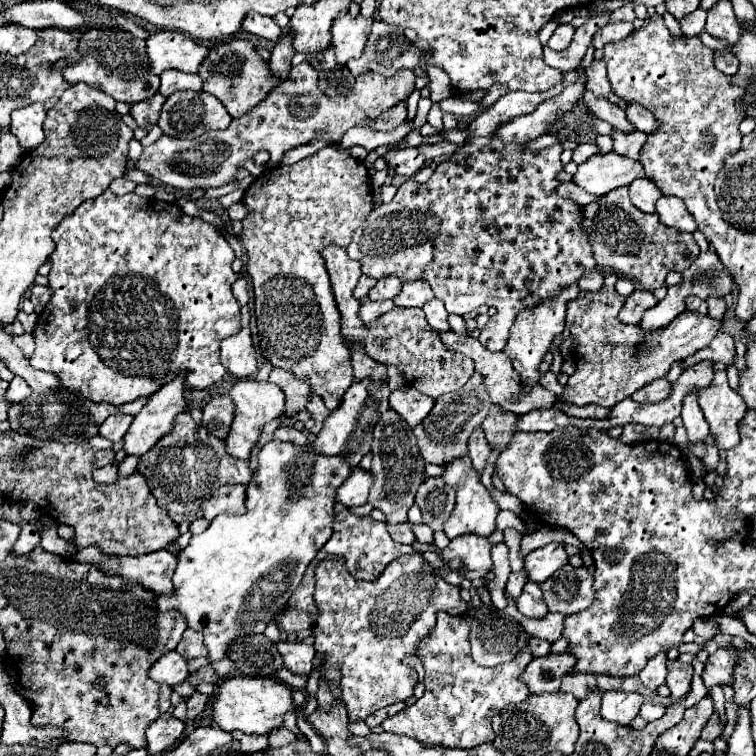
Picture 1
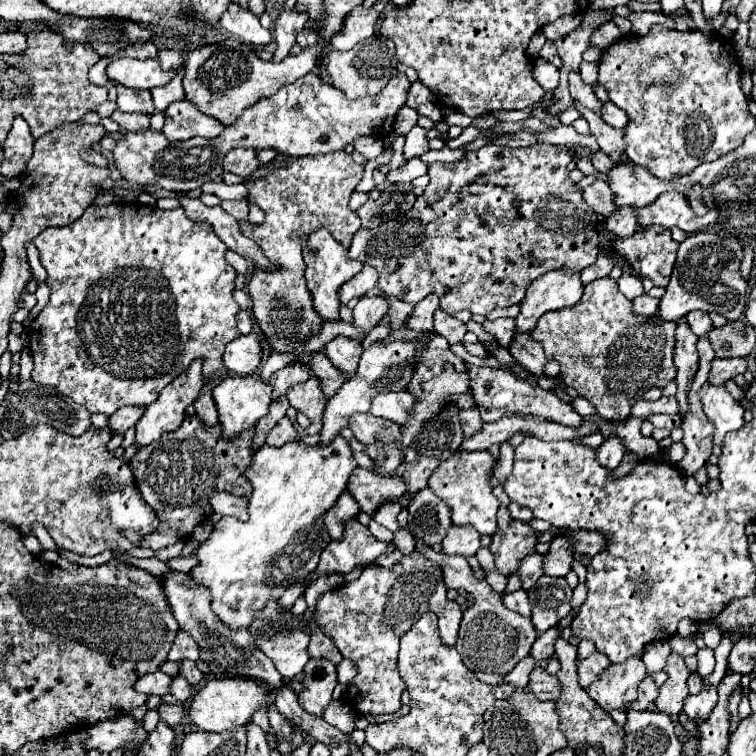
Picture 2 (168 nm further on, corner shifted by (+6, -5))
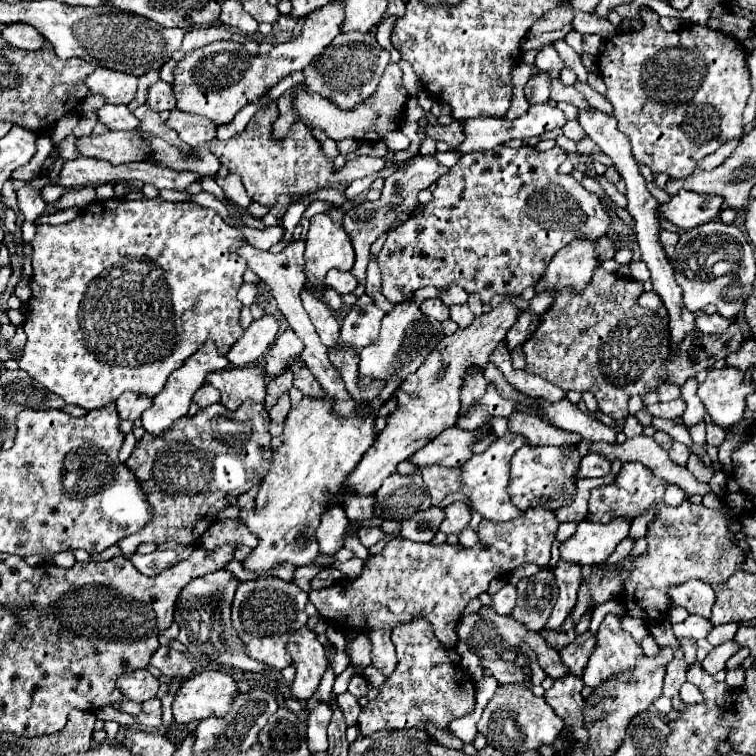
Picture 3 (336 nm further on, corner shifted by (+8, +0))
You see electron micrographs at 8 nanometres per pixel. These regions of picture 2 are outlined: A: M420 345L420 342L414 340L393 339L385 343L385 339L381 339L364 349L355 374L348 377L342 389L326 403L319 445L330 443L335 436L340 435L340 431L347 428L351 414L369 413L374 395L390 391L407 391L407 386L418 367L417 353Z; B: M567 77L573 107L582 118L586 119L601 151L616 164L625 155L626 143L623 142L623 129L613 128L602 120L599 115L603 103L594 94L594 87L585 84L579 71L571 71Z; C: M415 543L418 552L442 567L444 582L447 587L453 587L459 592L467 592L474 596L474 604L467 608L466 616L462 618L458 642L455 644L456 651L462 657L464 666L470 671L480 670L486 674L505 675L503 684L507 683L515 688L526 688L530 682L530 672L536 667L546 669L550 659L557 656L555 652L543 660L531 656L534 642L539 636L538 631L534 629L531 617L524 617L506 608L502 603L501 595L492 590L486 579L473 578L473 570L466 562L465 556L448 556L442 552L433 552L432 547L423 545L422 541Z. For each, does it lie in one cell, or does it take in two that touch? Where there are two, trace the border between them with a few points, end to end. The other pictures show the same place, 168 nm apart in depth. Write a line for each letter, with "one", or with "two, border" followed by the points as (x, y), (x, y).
A: one
B: two, border (573, 99), (586, 105), (598, 115)
C: two, border (530, 655), (526, 655), (505, 675)

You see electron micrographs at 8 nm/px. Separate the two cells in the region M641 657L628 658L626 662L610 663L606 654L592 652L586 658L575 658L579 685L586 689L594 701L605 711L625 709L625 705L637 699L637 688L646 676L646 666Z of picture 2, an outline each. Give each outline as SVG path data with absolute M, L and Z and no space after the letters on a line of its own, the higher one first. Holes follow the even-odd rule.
M592 652L586 658L575 658L576 673L578 676L579 685L587 689L595 678L610 665L610 659L606 654L600 652Z
M641 657L610 663L586 689L586 693L605 711L625 709L625 705L637 699L637 688L646 676L644 664Z

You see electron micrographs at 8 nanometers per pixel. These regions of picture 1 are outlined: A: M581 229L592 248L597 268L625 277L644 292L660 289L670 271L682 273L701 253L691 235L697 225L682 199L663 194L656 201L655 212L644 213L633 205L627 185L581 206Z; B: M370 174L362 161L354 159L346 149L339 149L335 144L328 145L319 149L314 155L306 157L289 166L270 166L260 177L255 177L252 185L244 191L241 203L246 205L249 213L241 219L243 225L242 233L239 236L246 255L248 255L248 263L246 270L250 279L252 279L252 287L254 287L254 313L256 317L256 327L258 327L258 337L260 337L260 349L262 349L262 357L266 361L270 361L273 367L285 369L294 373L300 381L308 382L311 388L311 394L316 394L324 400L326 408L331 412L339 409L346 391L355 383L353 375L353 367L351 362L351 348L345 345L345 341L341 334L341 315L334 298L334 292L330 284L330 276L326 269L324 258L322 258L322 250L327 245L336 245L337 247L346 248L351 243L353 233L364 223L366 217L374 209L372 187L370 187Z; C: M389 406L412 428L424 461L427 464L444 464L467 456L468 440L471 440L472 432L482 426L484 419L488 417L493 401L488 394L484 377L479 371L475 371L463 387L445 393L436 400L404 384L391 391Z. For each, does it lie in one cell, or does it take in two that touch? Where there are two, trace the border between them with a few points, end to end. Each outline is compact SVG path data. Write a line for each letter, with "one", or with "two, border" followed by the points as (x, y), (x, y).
A: two, border (655, 212), (662, 224), (679, 232), (691, 233)
B: one
C: two, border (435, 400), (431, 411), (412, 429)

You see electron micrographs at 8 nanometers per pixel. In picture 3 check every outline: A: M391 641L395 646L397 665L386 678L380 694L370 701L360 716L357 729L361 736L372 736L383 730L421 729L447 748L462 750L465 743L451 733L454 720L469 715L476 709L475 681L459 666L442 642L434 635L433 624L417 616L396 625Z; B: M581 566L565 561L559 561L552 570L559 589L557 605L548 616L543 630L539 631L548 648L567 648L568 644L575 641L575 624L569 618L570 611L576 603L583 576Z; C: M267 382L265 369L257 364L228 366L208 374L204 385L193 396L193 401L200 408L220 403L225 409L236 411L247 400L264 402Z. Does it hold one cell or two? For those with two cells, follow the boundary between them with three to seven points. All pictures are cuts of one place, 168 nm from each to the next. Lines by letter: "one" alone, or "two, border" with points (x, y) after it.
A: two, border (426, 729), (425, 727), (431, 722), (437, 728), (450, 732)
B: two, border (568, 618), (556, 629), (543, 630)
C: two, border (206, 382), (209, 382), (219, 392), (220, 402)

